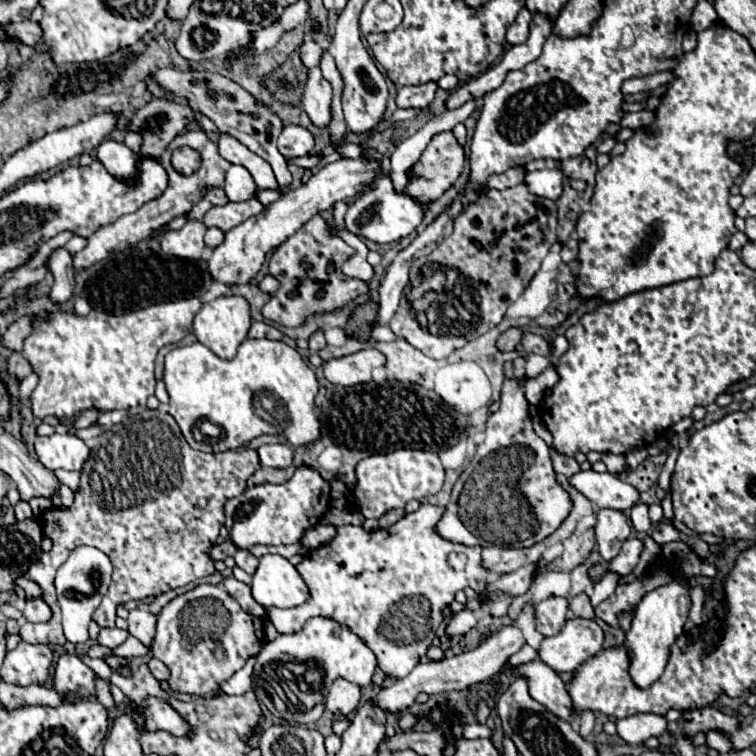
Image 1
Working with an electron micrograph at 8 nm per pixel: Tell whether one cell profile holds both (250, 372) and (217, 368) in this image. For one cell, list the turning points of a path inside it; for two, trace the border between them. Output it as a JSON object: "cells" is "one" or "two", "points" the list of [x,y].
{"cells":"one","points":[[234,370]]}

